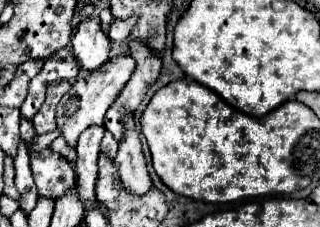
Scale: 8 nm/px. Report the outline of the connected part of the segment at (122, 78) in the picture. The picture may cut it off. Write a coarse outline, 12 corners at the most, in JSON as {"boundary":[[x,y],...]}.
{"boundary":[[129,54],[75,80],[59,100],[57,130],[75,148],[135,70]]}

